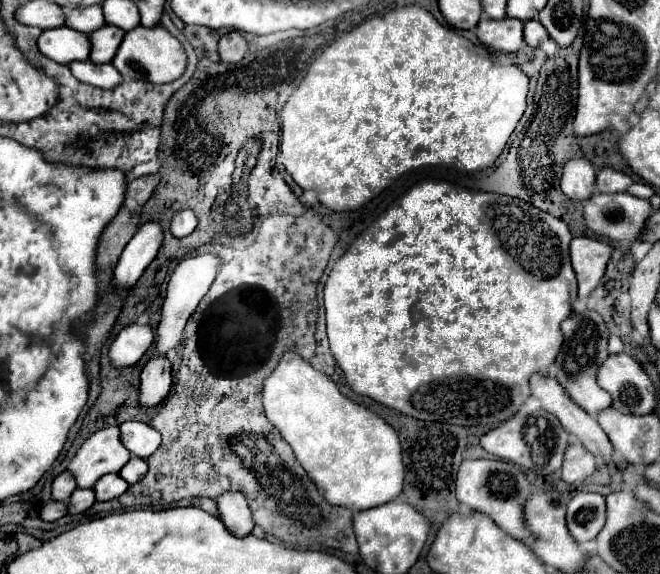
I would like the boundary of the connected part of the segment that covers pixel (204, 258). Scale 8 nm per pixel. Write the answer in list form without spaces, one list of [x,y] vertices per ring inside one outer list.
[[[195,255],[195,257],[187,257],[183,259],[167,285],[167,295],[165,295],[165,303],[163,303],[163,315],[161,315],[161,323],[157,327],[157,353],[161,357],[169,357],[171,351],[175,351],[181,343],[181,335],[185,329],[185,323],[191,315],[191,311],[195,311],[195,307],[199,305],[199,301],[203,299],[203,295],[207,293],[207,289],[211,287],[217,267],[219,267],[219,259],[215,255]]]

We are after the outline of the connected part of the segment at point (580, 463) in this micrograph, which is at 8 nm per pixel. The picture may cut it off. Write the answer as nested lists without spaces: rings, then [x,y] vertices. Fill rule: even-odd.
[[[571,445],[561,467],[561,479],[565,483],[583,483],[595,471],[595,467],[595,457],[583,445]]]

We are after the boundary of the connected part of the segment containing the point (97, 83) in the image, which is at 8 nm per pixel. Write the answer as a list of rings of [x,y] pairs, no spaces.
[[[75,61],[69,65],[69,69],[81,83],[87,83],[99,89],[113,89],[123,83],[123,75],[111,63],[95,65],[91,61]]]

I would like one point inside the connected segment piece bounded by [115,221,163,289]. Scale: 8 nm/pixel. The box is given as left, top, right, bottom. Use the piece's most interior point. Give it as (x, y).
(143, 248)

